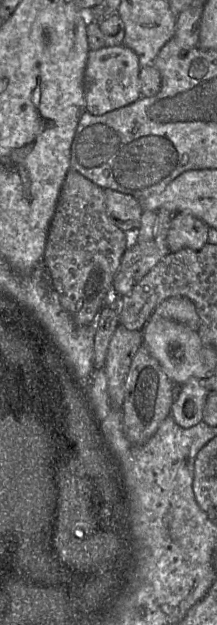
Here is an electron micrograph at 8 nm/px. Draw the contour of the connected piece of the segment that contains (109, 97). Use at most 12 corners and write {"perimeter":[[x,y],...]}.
{"perimeter":[[123,44],[90,50],[86,112],[142,96],[138,56]]}

